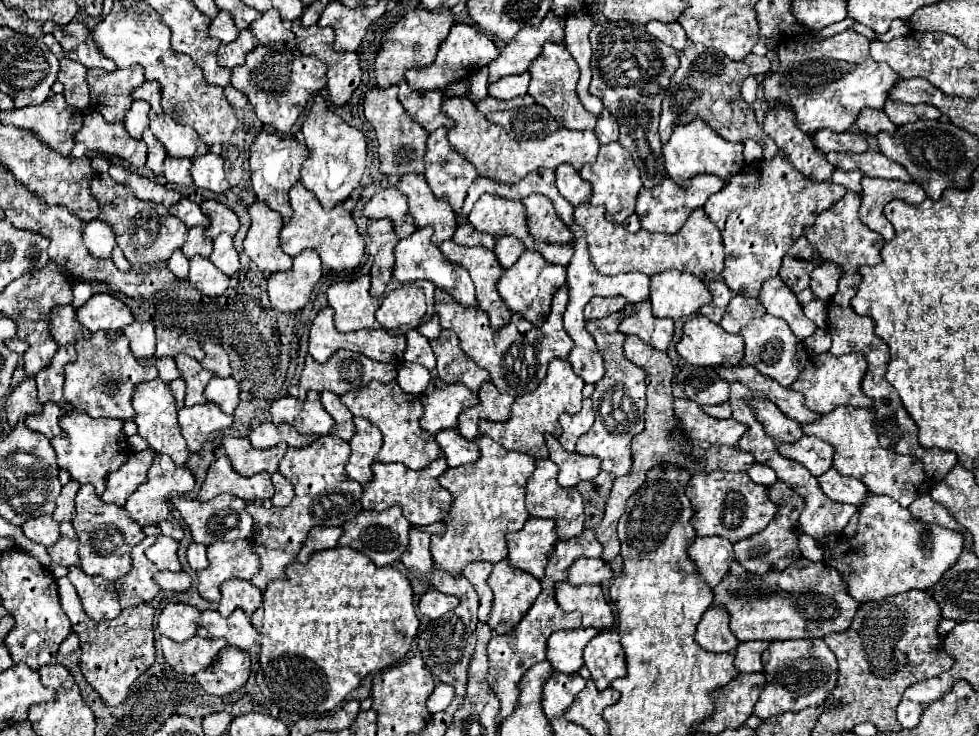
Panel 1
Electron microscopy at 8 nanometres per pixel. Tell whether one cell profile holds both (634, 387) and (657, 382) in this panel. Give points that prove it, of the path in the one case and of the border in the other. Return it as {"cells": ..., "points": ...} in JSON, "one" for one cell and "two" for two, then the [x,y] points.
{"cells":"two","points":[[631,467],[630,443],[645,427],[647,385],[644,369],[634,365],[624,353],[623,346],[627,336]]}

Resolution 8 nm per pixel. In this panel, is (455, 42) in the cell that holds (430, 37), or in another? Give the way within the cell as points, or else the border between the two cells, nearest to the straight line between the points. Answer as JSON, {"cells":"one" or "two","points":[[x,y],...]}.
{"cells":"two","points":[[405,81],[406,71],[424,68],[434,62],[440,48],[440,43],[444,42],[452,25],[455,24]]}

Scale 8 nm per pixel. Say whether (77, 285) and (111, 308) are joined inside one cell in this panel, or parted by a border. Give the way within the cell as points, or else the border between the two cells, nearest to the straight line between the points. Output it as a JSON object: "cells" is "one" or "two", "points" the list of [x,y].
{"cells":"two","points":[[77,310],[80,307],[83,307],[91,299],[92,295],[94,295]]}

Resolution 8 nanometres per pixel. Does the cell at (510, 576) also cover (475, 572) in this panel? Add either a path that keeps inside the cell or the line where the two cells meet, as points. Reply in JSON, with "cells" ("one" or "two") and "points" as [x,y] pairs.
{"cells":"two","points":[[488,622],[493,605],[493,591],[492,588],[489,586],[488,579],[491,575],[493,564]]}

